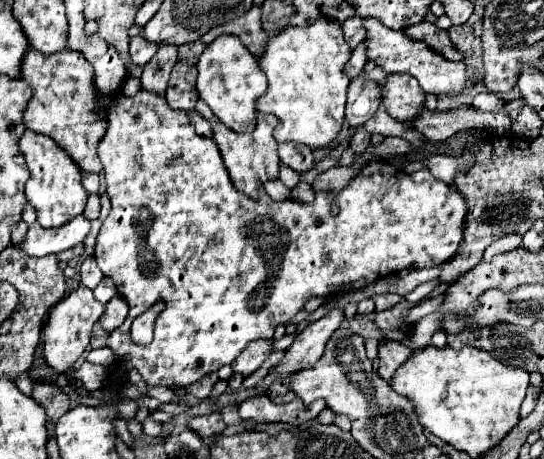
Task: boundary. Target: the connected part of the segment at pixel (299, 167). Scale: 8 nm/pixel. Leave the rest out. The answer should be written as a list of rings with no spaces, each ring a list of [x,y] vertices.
[[[278,143],[278,155],[282,157],[282,163],[292,167],[294,171],[302,173],[308,171],[314,163],[312,149],[306,145],[294,145],[294,143]]]

